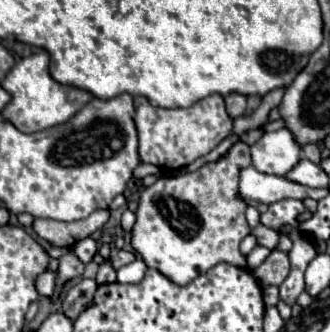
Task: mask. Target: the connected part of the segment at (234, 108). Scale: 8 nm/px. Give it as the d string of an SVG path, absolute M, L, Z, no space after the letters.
M231 93L225 97L225 105L227 105L227 111L233 119L245 115L245 109L247 109L247 97L241 95L241 93Z

